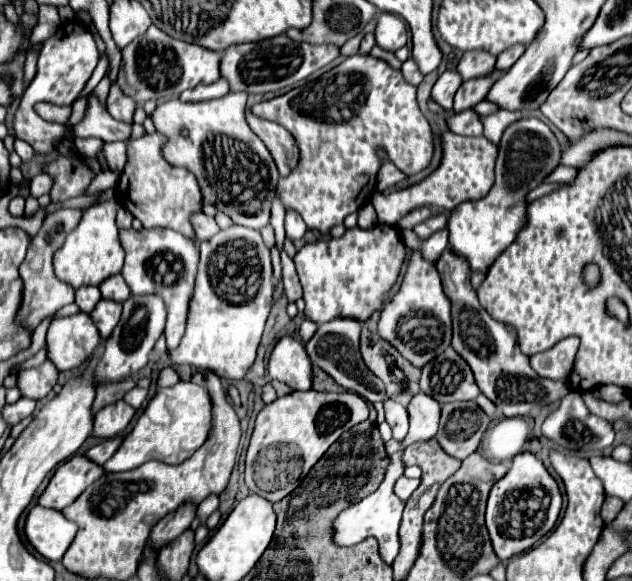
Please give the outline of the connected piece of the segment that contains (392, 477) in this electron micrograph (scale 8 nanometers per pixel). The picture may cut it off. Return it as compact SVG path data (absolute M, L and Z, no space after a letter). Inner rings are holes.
M398 451L389 456L389 465L385 472L385 478L381 482L381 486L365 496L365 500L359 500L355 504L351 504L349 508L345 508L345 512L341 512L331 528L333 528L333 544L335 546L355 546L359 542L363 542L365 538L369 536L375 536L379 540L379 550L381 550L381 558L387 562L387 564L393 564L393 560L397 558L399 554L399 548L401 548L401 540L399 540L399 524L401 524L401 514L403 514L403 508L405 508L405 502L401 502L395 492L393 492L393 486L395 482L403 476L405 467L402 461L403 451Z

